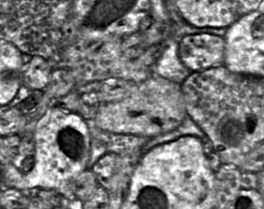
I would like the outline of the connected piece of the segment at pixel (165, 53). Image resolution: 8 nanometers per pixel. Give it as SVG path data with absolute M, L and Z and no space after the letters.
M167 38L161 56L151 69L154 74L181 84L191 71L180 60L178 50L179 38Z

